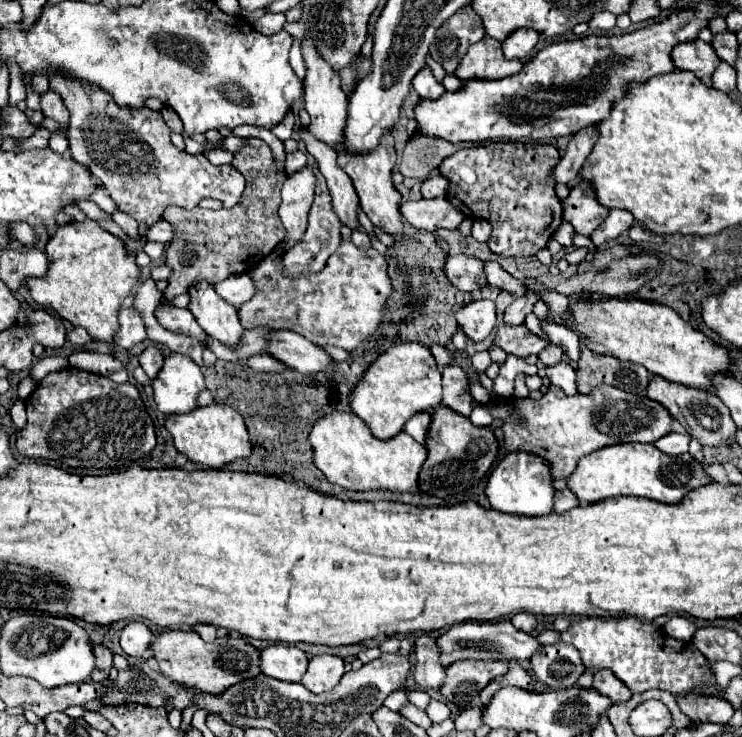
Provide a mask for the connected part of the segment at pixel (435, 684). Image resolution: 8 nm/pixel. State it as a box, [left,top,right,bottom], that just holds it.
[414,636,446,690]

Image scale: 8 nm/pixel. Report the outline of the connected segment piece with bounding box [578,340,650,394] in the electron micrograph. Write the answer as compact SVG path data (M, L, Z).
M580 340L582 356L578 360L578 392L586 394L600 384L610 384L632 394L644 394L650 372L634 362L622 362L614 356L596 354Z

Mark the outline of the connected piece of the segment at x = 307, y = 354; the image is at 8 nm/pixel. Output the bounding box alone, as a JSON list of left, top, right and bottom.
[270,330,334,374]

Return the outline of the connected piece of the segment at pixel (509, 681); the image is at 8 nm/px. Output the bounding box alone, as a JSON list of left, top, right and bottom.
[480,662,534,704]

